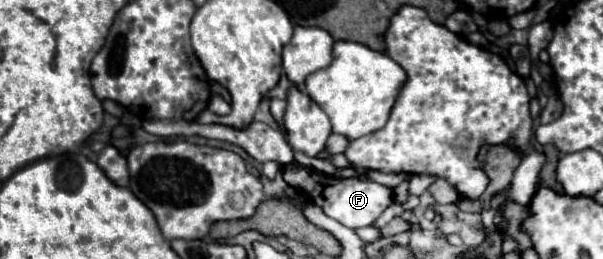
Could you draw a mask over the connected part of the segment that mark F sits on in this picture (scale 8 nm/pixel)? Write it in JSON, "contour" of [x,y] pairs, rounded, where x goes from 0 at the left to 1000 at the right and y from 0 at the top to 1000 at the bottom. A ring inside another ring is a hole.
{"contour":[[[478,641],[478,649],[468,656],[468,672],[471,672],[471,695],[481,718],[501,726],[514,757],[514,772],[521,788],[527,788],[527,795],[537,803],[537,819],[547,842],[561,849],[564,865],[570,865],[577,880],[614,873],[653,780],[647,726],[640,726],[633,710],[624,710],[624,703],[614,703],[614,695],[600,695],[600,687],[564,695],[564,687],[524,672],[514,649],[507,649],[507,641]]]}

